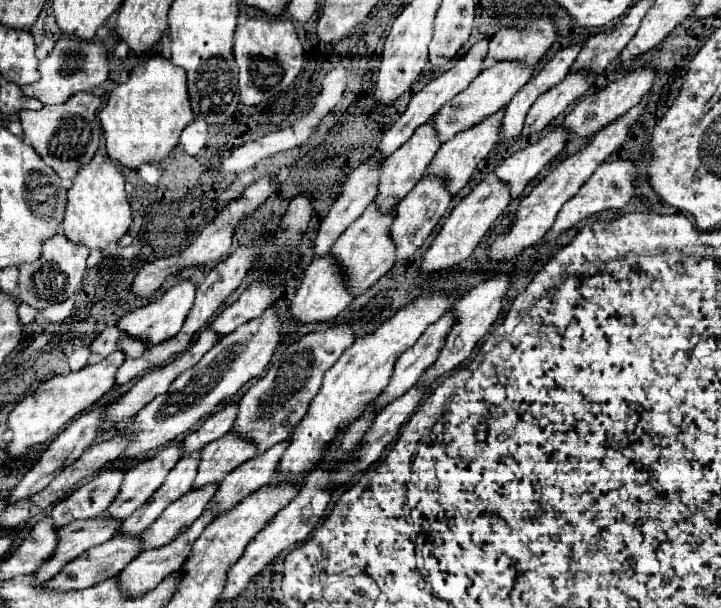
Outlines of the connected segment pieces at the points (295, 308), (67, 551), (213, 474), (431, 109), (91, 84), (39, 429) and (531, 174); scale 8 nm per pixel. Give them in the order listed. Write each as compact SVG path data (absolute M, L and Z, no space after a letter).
M330 254L312 260L312 264L306 270L306 276L302 280L302 286L296 290L294 298L288 304L288 318L294 324L316 324L316 322L330 322L336 316L340 316L352 302L350 294L342 290L344 282L338 282L338 274L330 270Z
M100 518L70 522L68 526L62 526L58 530L58 546L54 554L36 570L34 584L42 584L50 580L54 574L58 574L58 570L66 562L70 562L84 550L110 540L116 534L118 526L120 522L114 524L114 520L100 520Z
M226 436L218 438L218 442L210 442L200 454L200 466L192 490L220 484L226 474L250 458L254 458L254 446L250 446L250 442L234 442L234 438Z
M480 40L478 44L474 44L474 46L470 48L470 52L468 52L466 56L458 58L448 72L444 72L442 76L434 78L432 82L426 84L426 88L422 88L420 92L416 92L416 94L412 96L406 112L404 112L404 114L392 124L392 128L384 134L384 138L382 138L382 142L380 142L378 150L376 150L376 152L380 152L380 158L382 158L382 160L386 160L392 152L396 152L402 144L406 144L406 142L410 140L410 136L412 136L420 126L424 126L426 122L430 122L430 118L432 118L446 102L450 102L458 92L462 92L462 90L466 90L466 88L470 86L470 82L480 74L482 58L486 56L486 46L488 46L488 40Z
M60 38L50 56L46 56L40 66L40 80L28 86L22 86L22 94L30 98L38 98L42 104L64 104L70 96L78 92L92 92L100 86L108 74L108 52L102 42L82 42L80 38Z
M114 352L98 364L86 366L86 368L82 368L78 372L70 372L66 376L54 376L54 378L46 380L32 394L22 398L8 414L6 426L14 432L14 438L8 444L8 458L22 460L32 446L38 446L38 444L44 444L44 442L56 438L58 432L64 430L64 426L70 420L74 420L82 412L88 412L104 394L108 394L114 388L114 374L122 362L124 362L122 354Z
M558 126L554 132L546 134L538 144L530 144L514 156L502 160L502 164L494 170L498 180L508 186L510 198L516 200L522 196L524 188L540 174L540 170L564 148L568 140L568 132L564 126Z

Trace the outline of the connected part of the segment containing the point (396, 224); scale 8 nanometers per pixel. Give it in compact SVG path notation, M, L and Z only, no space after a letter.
M428 176L428 178L422 178L414 190L398 204L398 210L396 210L396 216L394 216L394 222L390 226L390 238L394 242L394 258L396 258L396 264L406 264L414 252L426 242L426 238L432 234L432 230L436 228L438 220L444 216L446 208L450 204L450 194L444 186L444 182L440 178L434 178L434 176Z

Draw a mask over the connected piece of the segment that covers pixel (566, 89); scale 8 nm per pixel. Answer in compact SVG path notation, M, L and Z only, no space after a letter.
M568 74L562 84L542 94L526 116L520 140L528 140L530 134L538 134L548 124L552 124L570 104L574 104L574 100L582 98L590 86L592 82L586 82L582 74Z

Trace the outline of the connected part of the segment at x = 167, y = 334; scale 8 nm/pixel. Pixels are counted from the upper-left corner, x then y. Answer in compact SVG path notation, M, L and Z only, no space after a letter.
M186 280L186 282L170 288L162 298L152 300L152 302L148 302L146 306L136 308L134 312L126 314L126 316L118 322L118 330L122 330L122 332L130 334L132 338L144 342L146 348L158 346L158 344L162 344L164 340L174 338L174 336L180 332L180 328L182 328L182 324L184 324L184 318L186 318L186 314L190 312L190 306L194 304L194 294L196 294L196 286L194 286L190 280Z

